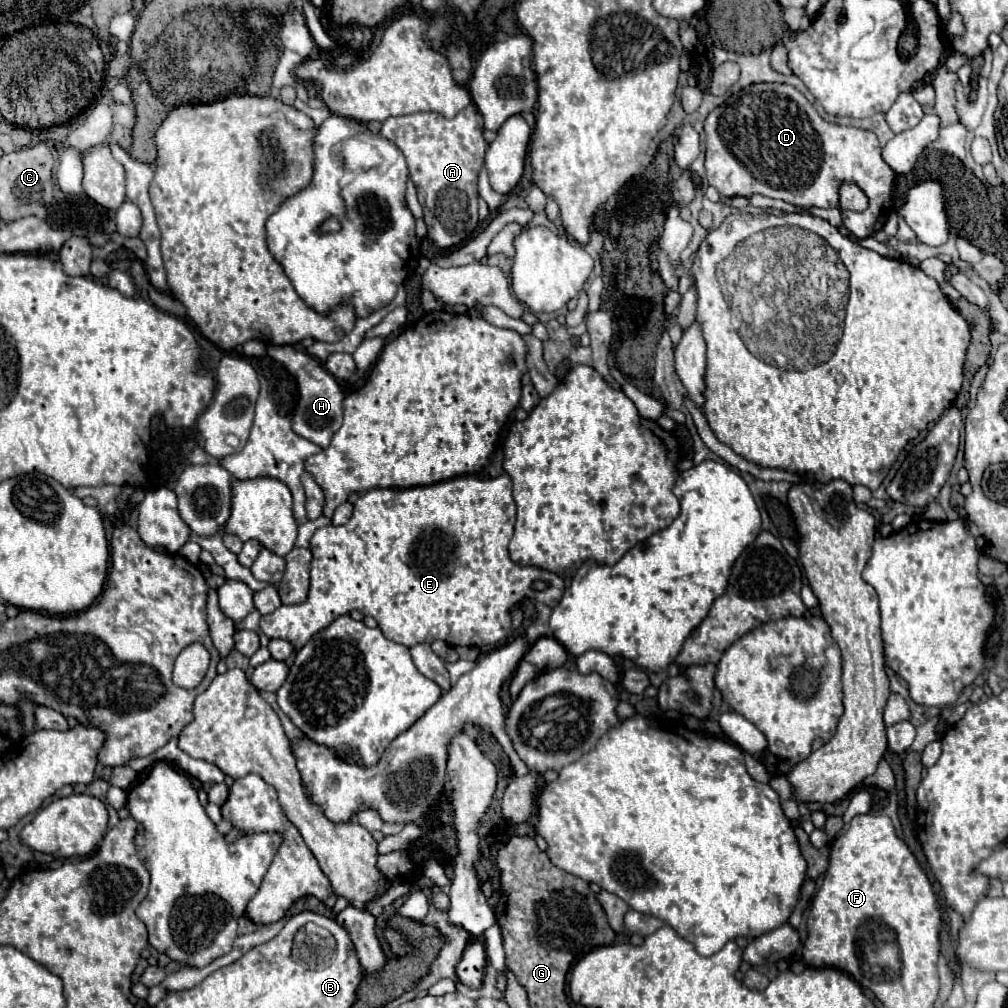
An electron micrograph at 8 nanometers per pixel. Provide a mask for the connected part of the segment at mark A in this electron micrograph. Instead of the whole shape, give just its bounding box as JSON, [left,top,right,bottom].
[381,105,487,249]

